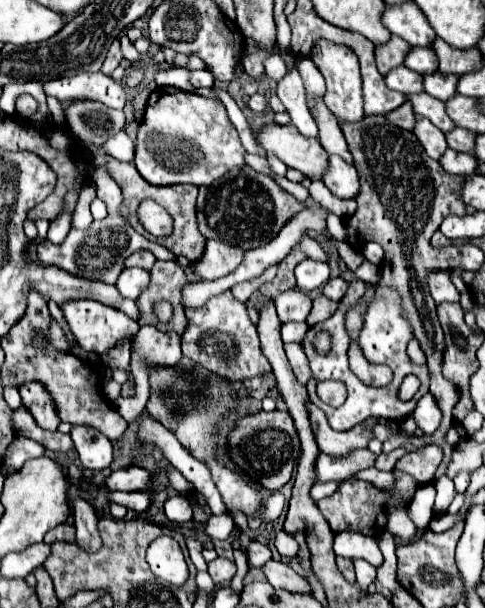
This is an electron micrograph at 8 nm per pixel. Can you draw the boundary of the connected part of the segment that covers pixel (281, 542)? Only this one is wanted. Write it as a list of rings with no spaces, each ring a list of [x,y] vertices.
[[[280,530],[276,534],[274,544],[276,544],[276,548],[278,548],[278,552],[282,556],[296,556],[298,554],[298,542],[296,542],[296,538],[292,534],[284,532],[284,530]]]

